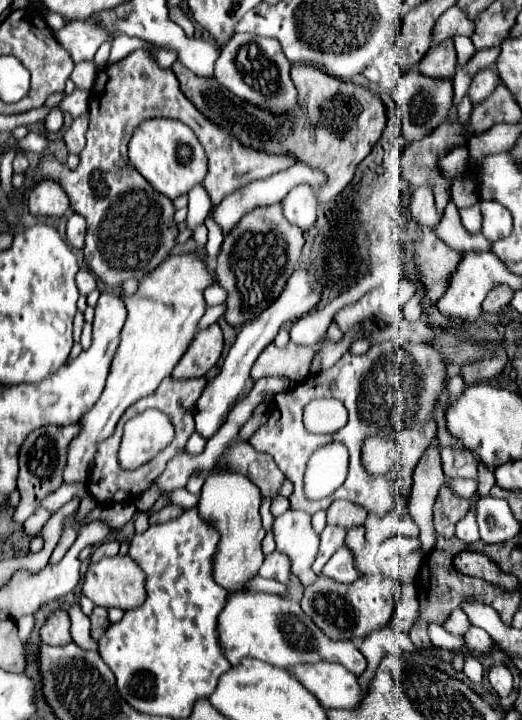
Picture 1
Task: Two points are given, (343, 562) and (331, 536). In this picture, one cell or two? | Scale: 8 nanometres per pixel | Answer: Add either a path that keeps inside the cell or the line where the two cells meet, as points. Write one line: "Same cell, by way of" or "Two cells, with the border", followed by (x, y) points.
Two cells, with the border (321, 575), (325, 564), (331, 559), (331, 556), (344, 545)

